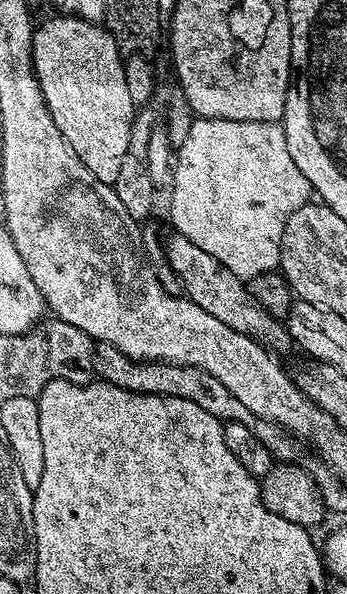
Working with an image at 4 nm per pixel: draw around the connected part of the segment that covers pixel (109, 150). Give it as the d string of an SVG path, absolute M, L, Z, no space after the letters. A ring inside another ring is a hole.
M54 16L58 18L50 18L42 27L34 30L34 74L38 77L38 87L44 96L44 104L48 108L48 112L52 112L52 120L56 124L56 128L60 128L60 132L68 140L68 144L72 144L72 152L76 152L76 156L80 156L80 160L88 168L88 172L92 172L92 176L96 176L96 180L113 184L120 176L120 168L126 159L128 152L128 144L130 143L130 130L134 127L134 116L136 107L132 96L128 96L128 80L124 76L124 54L118 49L118 41L114 39L113 34L106 29L105 25L89 22L83 18L73 16Z

